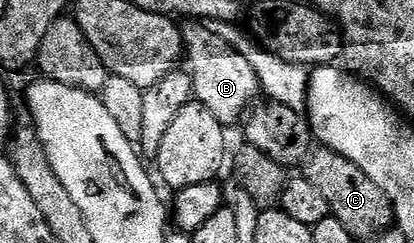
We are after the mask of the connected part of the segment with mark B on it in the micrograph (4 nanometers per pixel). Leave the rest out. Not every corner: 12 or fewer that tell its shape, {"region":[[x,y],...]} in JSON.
{"region":[[182,25],[193,96],[225,126],[260,95],[241,53]]}

